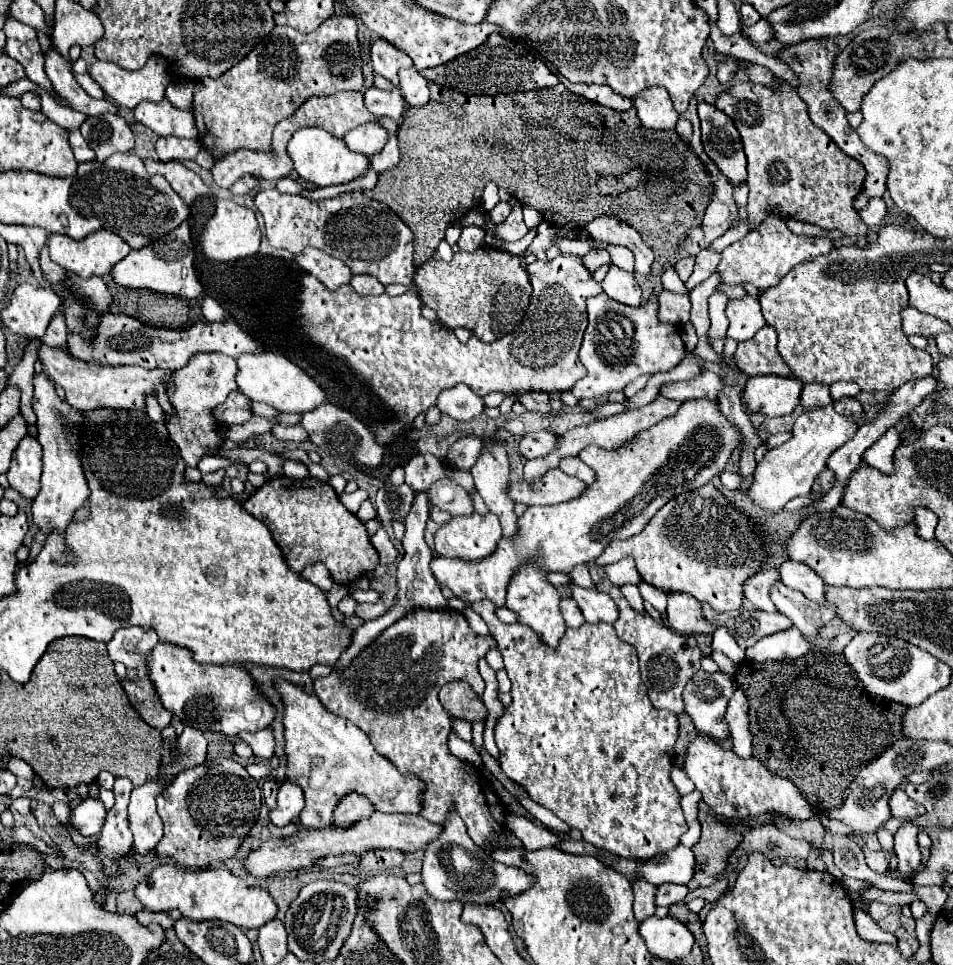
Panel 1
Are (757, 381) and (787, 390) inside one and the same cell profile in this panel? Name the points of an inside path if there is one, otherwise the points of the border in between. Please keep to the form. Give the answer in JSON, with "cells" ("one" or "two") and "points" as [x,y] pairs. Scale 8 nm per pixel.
{"cells":"one","points":[[778,392]]}

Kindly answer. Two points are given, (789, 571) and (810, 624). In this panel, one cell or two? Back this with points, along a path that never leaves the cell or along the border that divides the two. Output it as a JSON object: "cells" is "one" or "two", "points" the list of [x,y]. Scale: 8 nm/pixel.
{"cells":"two","points":[[780,579],[788,588],[800,591],[818,604],[822,605],[824,603]]}

